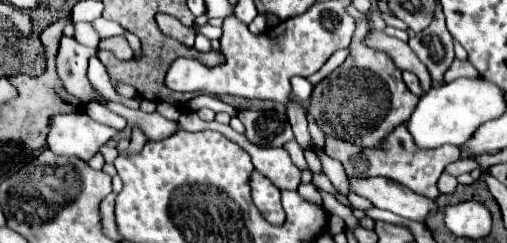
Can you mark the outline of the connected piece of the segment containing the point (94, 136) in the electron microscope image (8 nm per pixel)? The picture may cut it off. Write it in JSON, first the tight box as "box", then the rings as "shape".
{"box":[47,112,121,162],"shape":[[[85,112],[59,114],[51,120],[47,148],[59,156],[77,156],[79,160],[89,162],[105,142],[119,134],[121,130],[99,124]]]}

